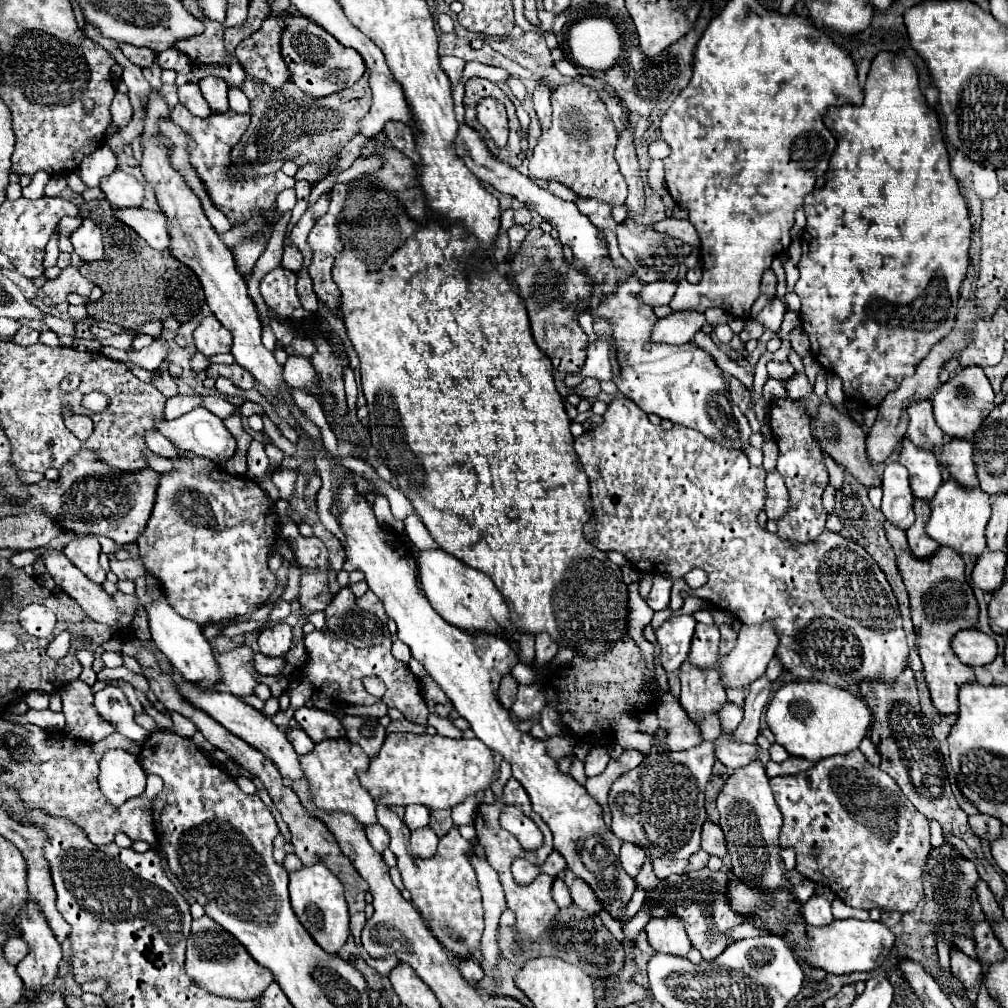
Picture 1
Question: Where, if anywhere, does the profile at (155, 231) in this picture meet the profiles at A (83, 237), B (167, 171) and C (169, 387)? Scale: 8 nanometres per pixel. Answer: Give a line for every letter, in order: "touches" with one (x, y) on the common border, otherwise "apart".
A: apart
B: touches (166, 227)
C: apart

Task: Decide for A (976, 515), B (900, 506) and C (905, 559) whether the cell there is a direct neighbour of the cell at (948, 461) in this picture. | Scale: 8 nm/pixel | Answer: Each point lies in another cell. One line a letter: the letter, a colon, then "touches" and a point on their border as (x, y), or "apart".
A: touches (962, 484)
B: apart
C: apart

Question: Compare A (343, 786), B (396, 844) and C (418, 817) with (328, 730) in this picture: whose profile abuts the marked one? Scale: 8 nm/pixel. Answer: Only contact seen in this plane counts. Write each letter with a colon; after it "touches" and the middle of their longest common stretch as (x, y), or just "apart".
A: touches (330, 738)
B: apart
C: apart

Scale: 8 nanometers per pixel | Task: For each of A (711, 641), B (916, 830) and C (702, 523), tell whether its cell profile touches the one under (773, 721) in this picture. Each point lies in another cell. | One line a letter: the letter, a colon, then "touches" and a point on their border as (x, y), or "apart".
A: apart
B: touches (837, 754)
C: touches (822, 682)

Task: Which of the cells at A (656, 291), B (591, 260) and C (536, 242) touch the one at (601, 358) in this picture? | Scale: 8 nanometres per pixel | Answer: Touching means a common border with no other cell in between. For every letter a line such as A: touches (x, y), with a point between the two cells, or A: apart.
A: apart
B: touches (609, 358)
C: touches (585, 359)

